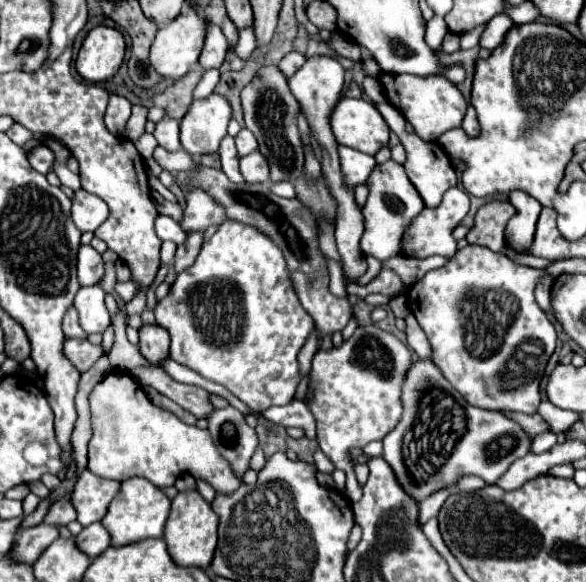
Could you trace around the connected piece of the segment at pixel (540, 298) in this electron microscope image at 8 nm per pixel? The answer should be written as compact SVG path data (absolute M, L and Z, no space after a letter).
M547 276L547 278L543 278L543 280L537 284L537 288L535 288L535 300L537 300L539 308L541 308L543 312L547 312L547 314L551 314L551 310L549 310L549 288L551 288L551 282L553 282L553 278Z

